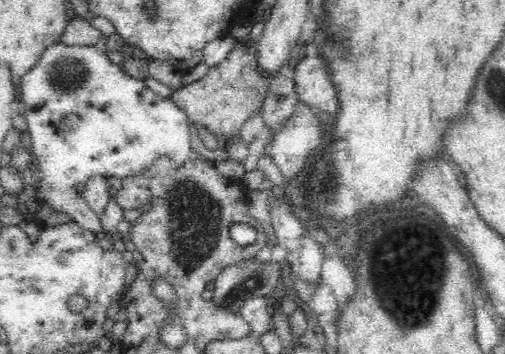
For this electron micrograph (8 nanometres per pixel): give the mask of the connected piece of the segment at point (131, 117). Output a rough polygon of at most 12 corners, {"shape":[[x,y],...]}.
{"shape":[[94,46],[21,78],[36,198],[93,233],[76,192],[192,149],[187,114]]}

